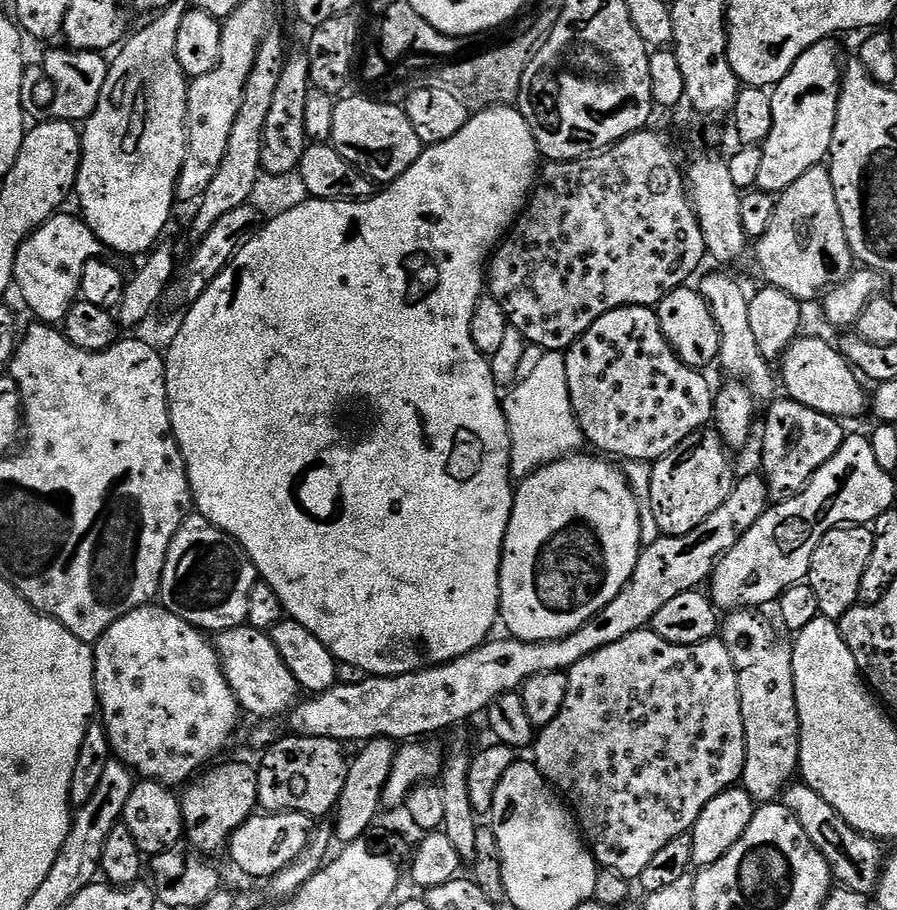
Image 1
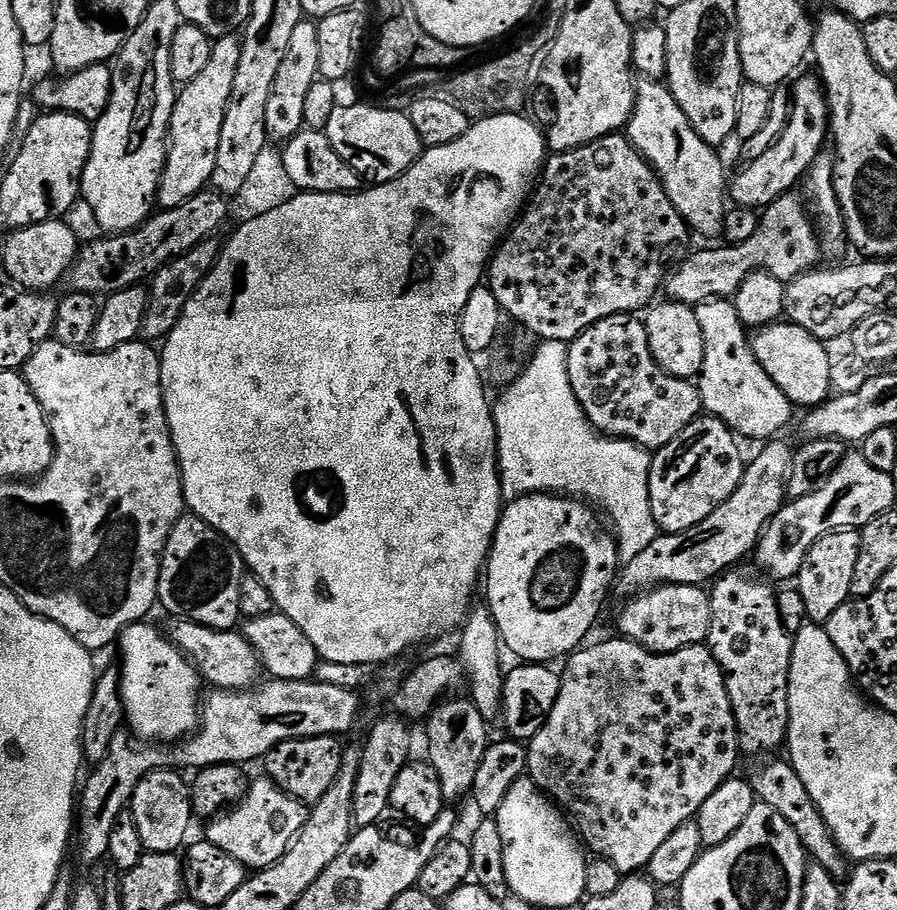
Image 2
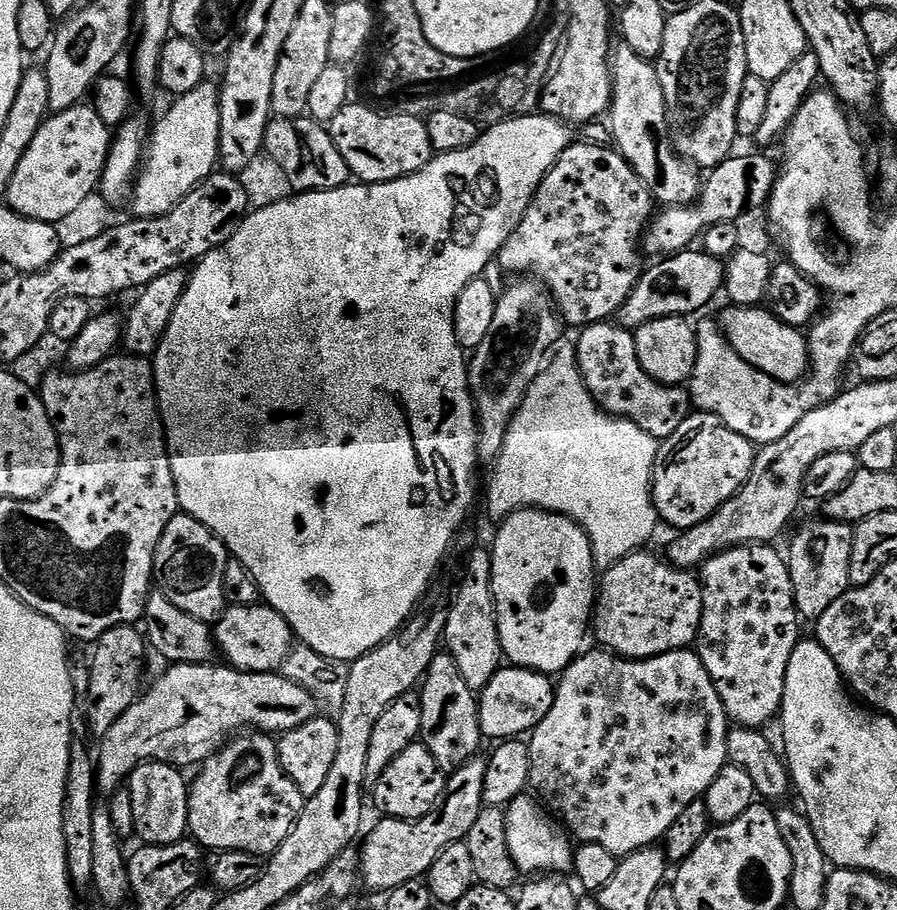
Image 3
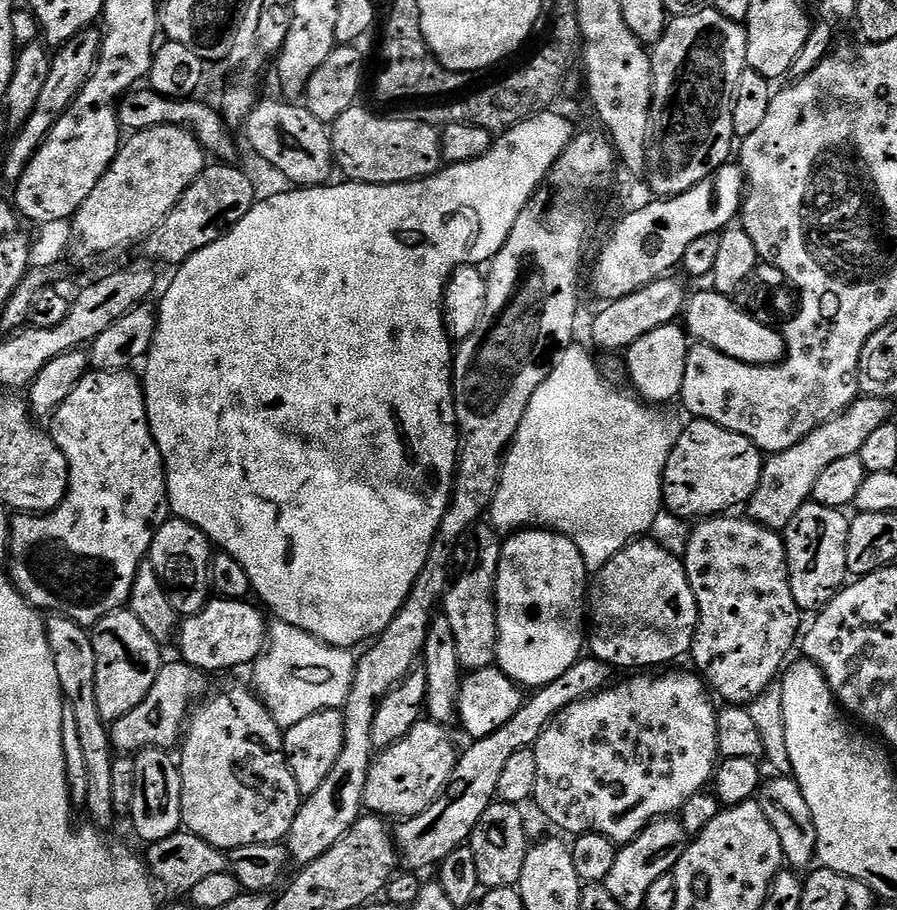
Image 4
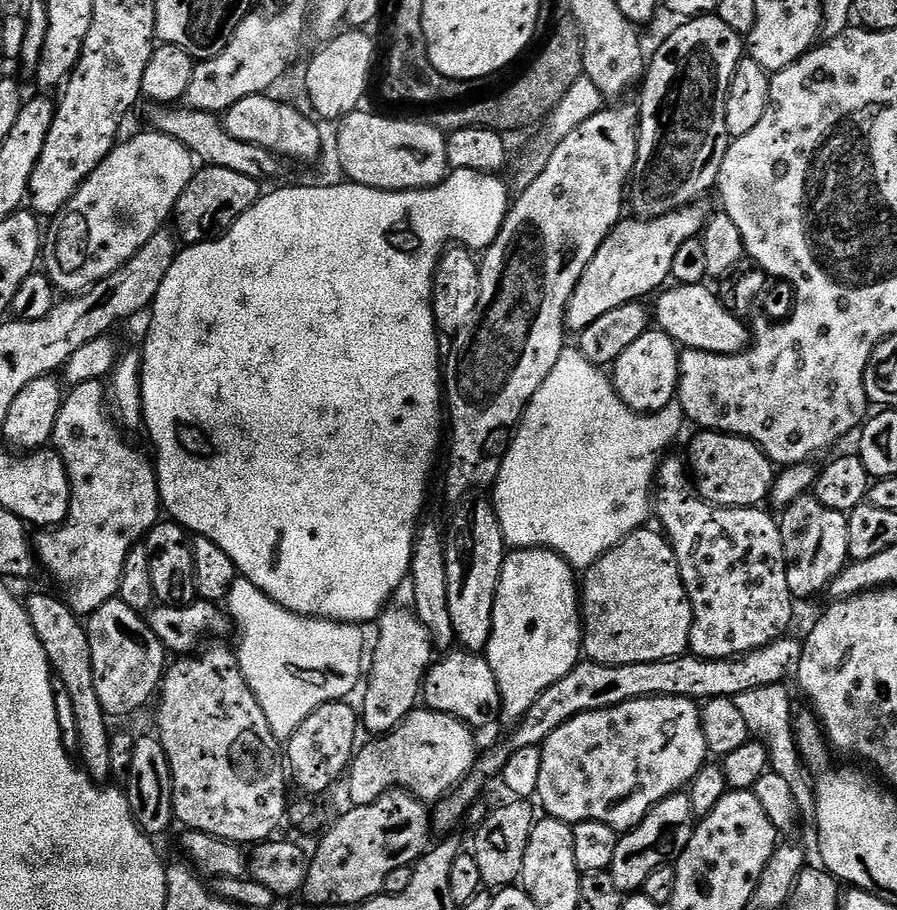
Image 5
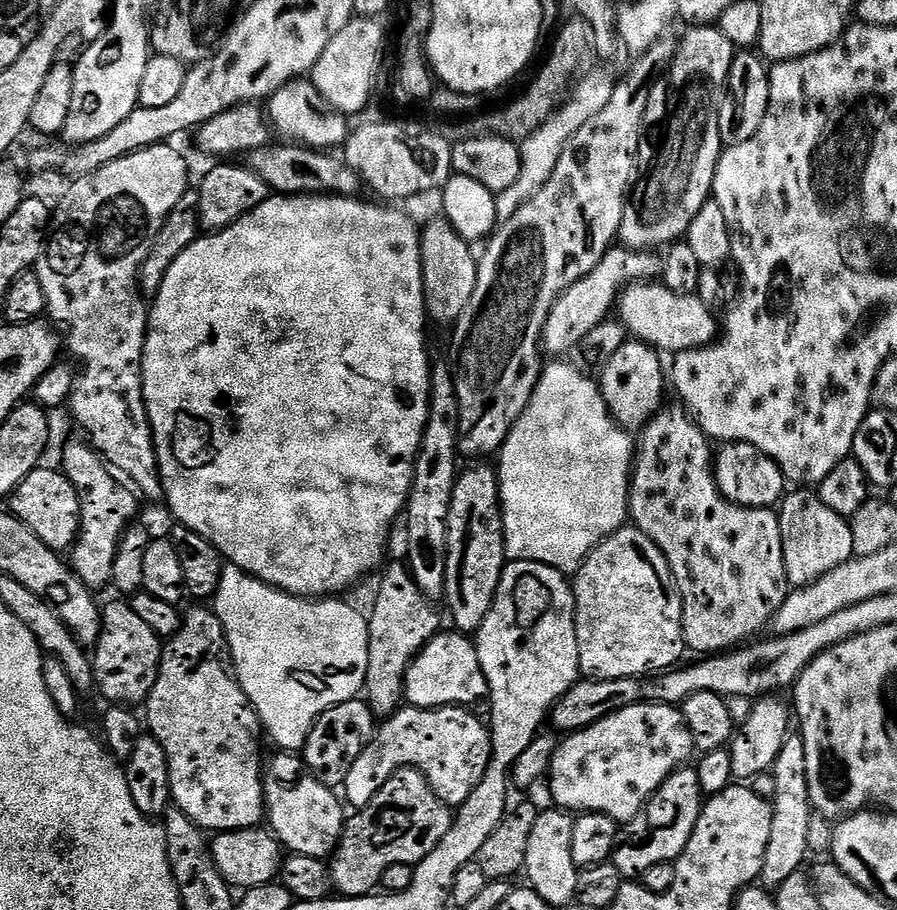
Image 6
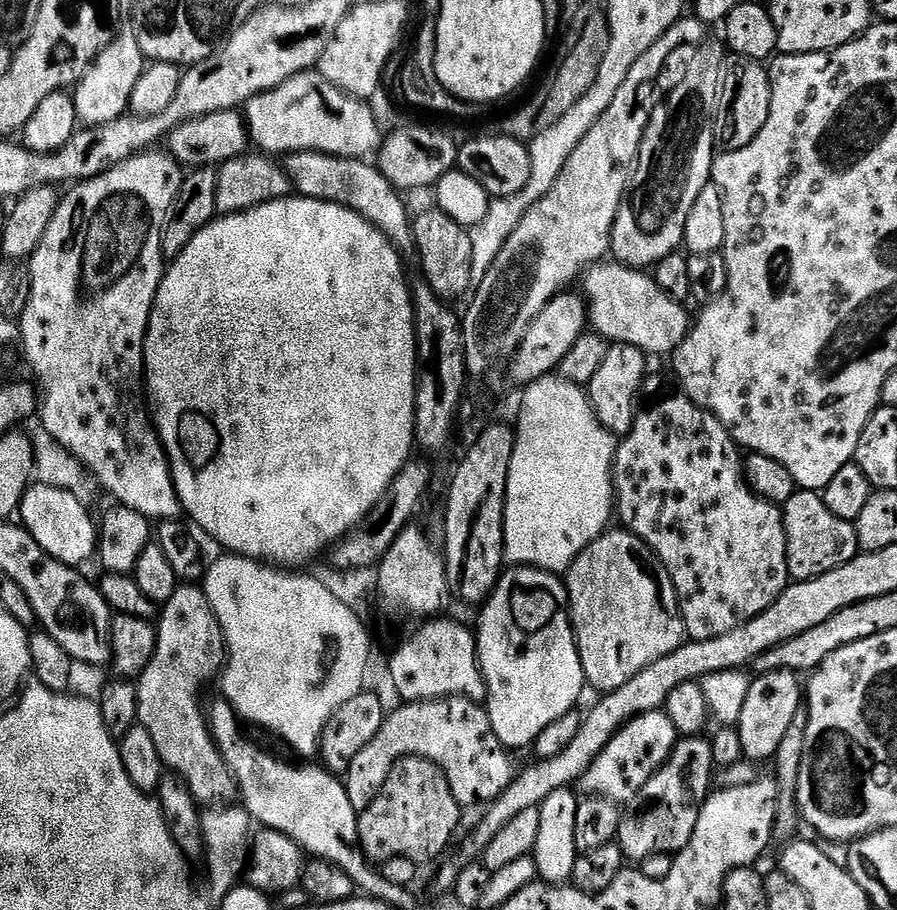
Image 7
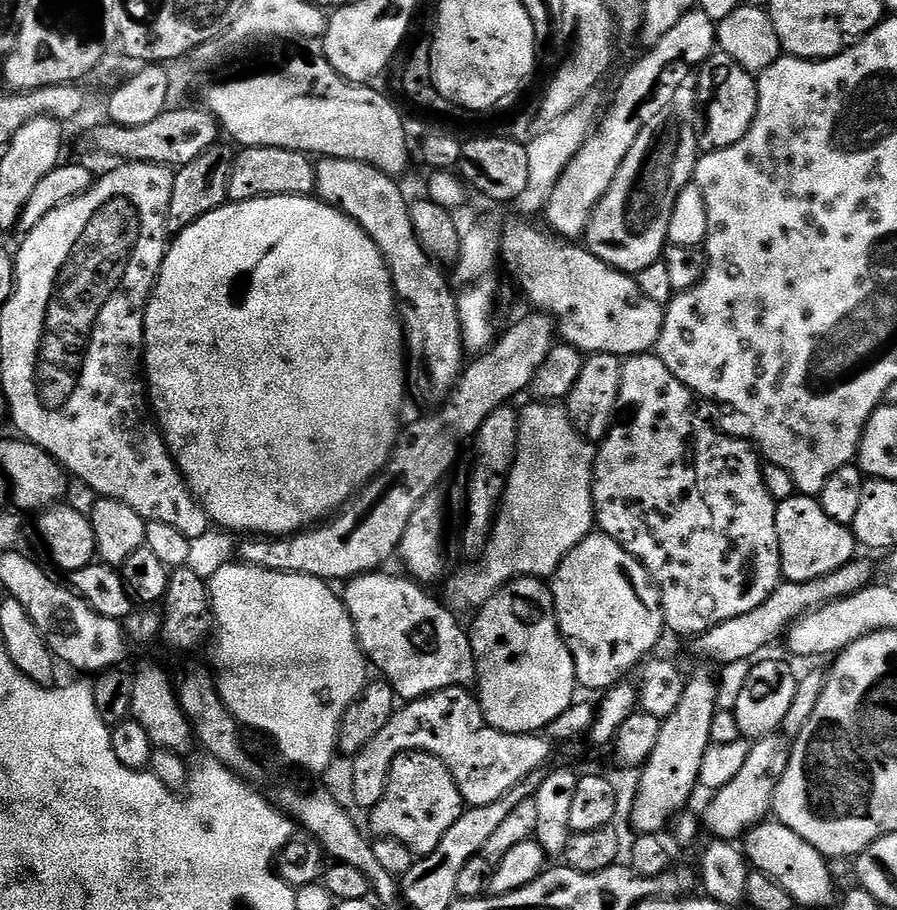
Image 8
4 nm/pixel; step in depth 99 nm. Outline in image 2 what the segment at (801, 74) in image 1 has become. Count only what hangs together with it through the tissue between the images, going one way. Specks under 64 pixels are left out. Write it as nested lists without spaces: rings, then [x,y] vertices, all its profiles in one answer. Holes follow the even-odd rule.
[[[801,75],[795,81],[796,88],[791,89],[792,93],[792,113],[788,119],[786,130],[782,130],[782,134],[778,138],[778,142],[774,142],[774,146],[770,150],[766,150],[766,154],[762,154],[762,158],[754,158],[747,161],[743,166],[744,169],[730,180],[730,200],[733,205],[741,208],[755,208],[763,210],[769,204],[775,202],[780,196],[787,196],[793,191],[792,188],[796,183],[803,181],[807,177],[808,171],[811,170],[812,164],[825,151],[824,140],[830,136],[830,117],[828,115],[828,98],[824,95],[824,86],[819,75],[812,76]]]

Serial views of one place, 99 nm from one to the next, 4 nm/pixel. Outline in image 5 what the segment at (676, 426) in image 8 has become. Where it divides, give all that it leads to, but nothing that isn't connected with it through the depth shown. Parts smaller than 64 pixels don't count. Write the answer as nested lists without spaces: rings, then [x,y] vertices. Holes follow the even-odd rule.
[[[665,455],[656,469],[650,508],[655,519],[656,516],[660,519],[659,527],[672,545],[688,601],[692,603],[688,639],[691,655],[701,656],[703,660],[730,660],[781,639],[792,624],[794,597],[790,582],[786,582],[786,558],[777,517],[763,512],[765,509],[760,506],[719,508],[701,500],[693,491],[694,484],[685,461],[672,455]]]

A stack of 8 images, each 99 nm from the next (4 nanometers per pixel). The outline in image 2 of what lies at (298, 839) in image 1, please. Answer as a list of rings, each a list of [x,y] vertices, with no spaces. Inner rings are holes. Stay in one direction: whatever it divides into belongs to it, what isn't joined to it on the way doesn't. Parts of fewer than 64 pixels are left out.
[[[253,779],[243,800],[207,821],[206,838],[214,842],[214,846],[226,850],[226,854],[238,858],[238,862],[242,862],[245,868],[259,870],[274,866],[274,862],[286,854],[302,826],[306,826],[309,811],[309,805],[294,798],[289,792],[283,792],[273,780]]]

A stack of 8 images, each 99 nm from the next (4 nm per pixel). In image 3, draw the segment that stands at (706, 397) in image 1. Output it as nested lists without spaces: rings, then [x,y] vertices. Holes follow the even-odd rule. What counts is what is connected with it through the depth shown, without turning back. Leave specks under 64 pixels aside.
[[[603,322],[589,324],[579,334],[574,341],[576,361],[588,393],[604,411],[634,422],[658,442],[668,440],[686,422],[694,408],[691,395],[683,387],[659,384],[642,370],[636,337],[629,329],[616,322]]]

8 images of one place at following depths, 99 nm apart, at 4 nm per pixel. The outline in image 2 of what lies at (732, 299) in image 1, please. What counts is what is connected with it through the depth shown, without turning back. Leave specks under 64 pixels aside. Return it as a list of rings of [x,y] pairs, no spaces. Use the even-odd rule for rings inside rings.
[[[719,296],[706,298],[695,305],[698,323],[702,325],[702,338],[706,346],[706,362],[698,377],[700,402],[709,416],[723,420],[737,437],[749,436],[752,440],[768,442],[779,437],[780,432],[792,420],[794,406],[778,386],[762,370],[750,343],[749,333],[738,318],[735,303]]]

